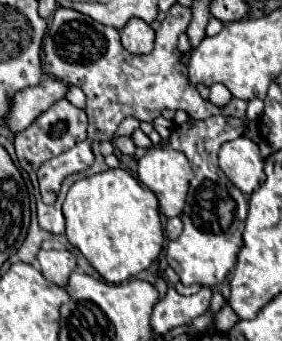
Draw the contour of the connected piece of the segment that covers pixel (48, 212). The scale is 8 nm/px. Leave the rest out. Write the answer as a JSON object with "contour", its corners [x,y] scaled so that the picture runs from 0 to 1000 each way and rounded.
{"contour":[[[131,589],[131,619],[138,619],[138,666],[152,677],[174,677],[188,689],[230,683],[230,642],[209,601],[167,607],[152,589]]]}

